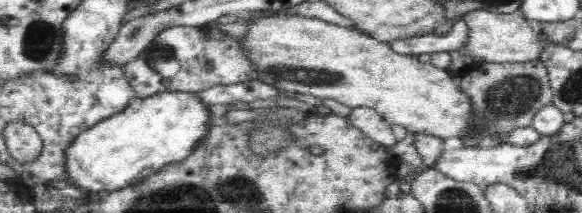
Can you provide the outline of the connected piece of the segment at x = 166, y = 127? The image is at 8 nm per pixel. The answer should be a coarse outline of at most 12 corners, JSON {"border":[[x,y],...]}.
{"border":[[200,93],[134,99],[68,148],[70,183],[138,185],[213,127]]}

